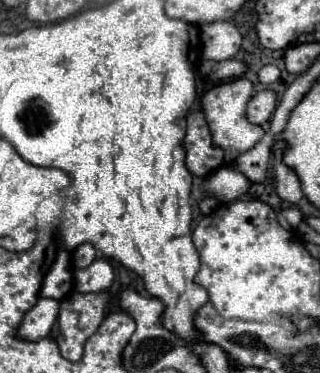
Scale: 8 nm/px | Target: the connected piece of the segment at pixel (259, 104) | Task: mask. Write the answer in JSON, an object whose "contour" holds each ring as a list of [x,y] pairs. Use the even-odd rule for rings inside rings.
{"contour":[[[273,90],[257,92],[247,104],[247,120],[253,124],[263,124],[271,118],[277,108],[277,94]]]}

